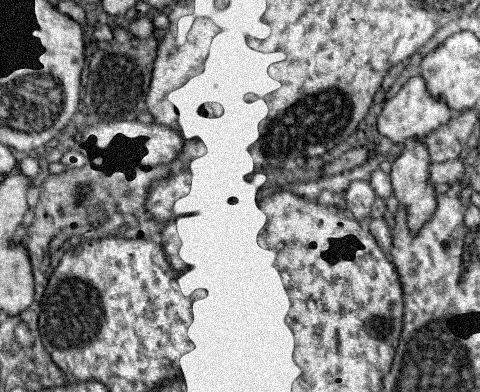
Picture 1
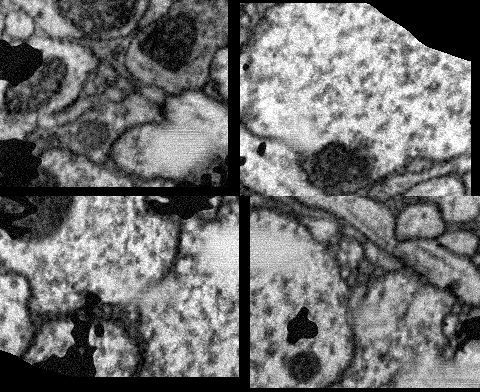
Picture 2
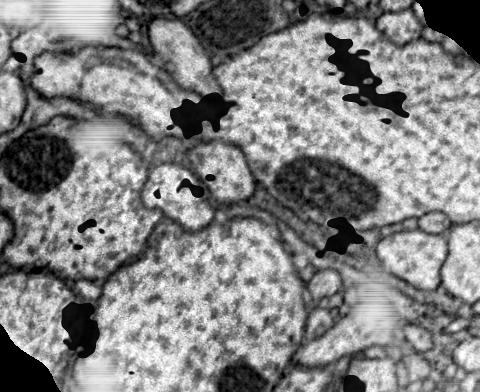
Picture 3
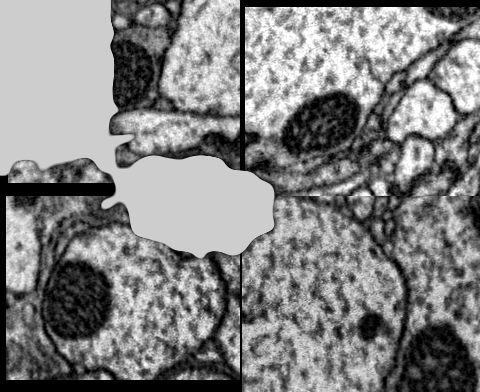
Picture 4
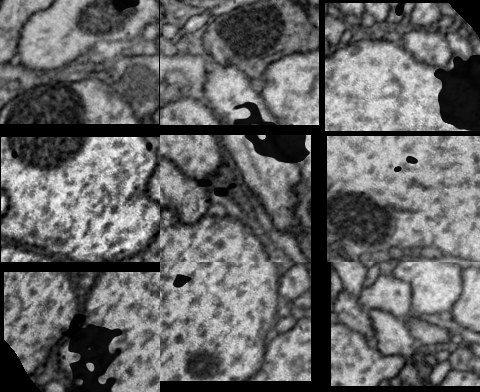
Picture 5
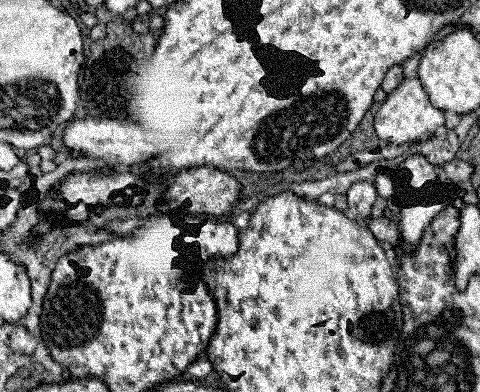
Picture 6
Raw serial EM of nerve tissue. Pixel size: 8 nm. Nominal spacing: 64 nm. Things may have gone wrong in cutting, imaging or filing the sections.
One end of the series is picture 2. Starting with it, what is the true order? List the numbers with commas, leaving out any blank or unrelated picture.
2, 5, 4, 1, 6, 3

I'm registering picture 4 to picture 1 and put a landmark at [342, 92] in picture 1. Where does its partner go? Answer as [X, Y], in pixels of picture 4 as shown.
[346, 98]

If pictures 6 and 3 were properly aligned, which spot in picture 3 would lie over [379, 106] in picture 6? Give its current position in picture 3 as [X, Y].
[402, 231]

